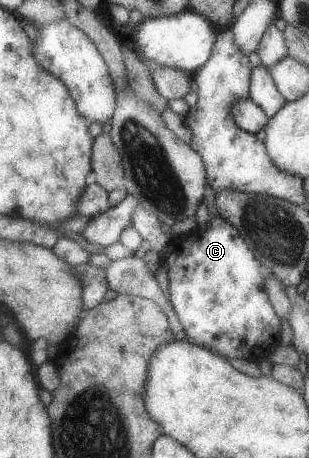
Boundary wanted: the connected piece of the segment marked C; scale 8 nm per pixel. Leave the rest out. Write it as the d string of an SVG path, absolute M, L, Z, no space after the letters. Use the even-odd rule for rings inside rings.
M212 217L204 231L196 229L190 233L178 248L171 248L164 255L164 266L168 268L170 281L170 301L183 325L186 340L204 346L216 353L249 361L261 361L268 358L274 347L280 343L280 317L274 311L265 288L267 271L241 233L226 220Z

